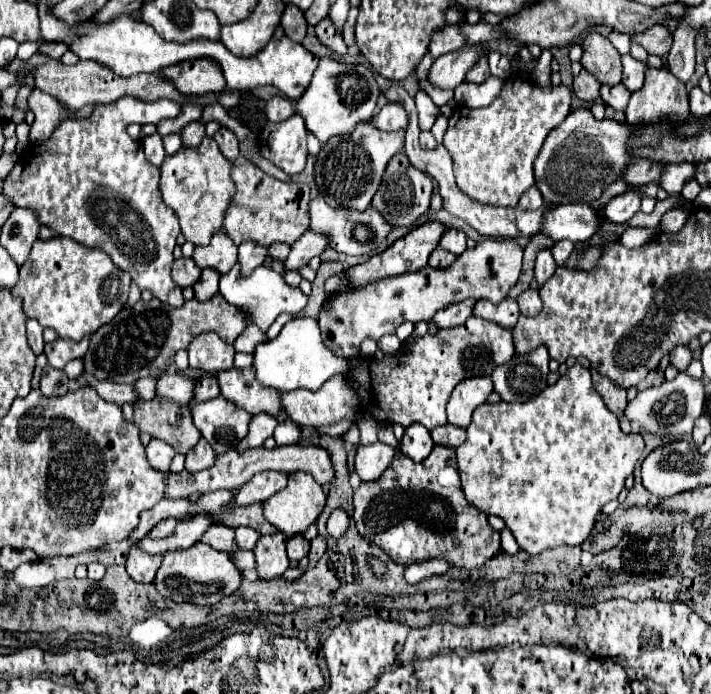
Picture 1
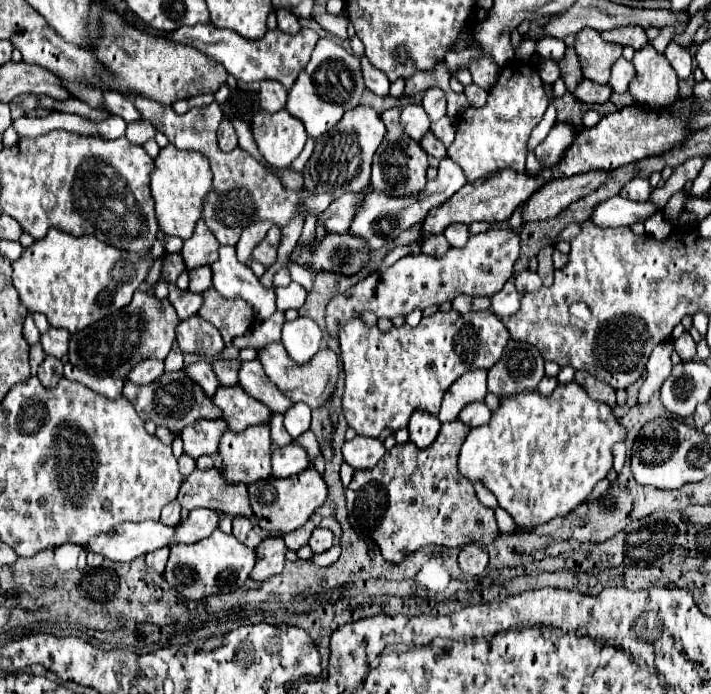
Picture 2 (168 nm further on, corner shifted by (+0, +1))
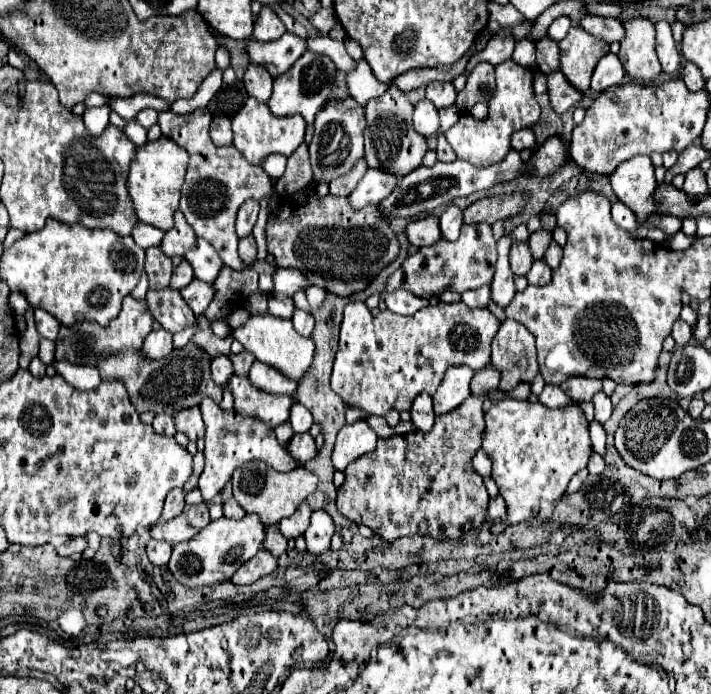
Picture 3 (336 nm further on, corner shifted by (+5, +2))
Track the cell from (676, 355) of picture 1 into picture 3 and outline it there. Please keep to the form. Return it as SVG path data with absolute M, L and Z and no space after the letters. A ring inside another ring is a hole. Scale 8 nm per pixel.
M678 318L674 322L674 326L672 326L672 338L676 340L676 346L686 346L690 342L692 330L690 330L690 326L682 318Z

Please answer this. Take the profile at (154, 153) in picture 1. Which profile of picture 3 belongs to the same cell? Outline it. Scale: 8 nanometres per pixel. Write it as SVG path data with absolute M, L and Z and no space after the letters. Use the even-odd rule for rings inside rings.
M126 122L126 126L122 128L122 132L136 144L142 146L146 142L146 130L142 126L138 126L136 122Z

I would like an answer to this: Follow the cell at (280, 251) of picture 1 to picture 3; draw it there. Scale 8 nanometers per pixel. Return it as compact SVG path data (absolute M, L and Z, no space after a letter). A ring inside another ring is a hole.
M250 234L248 238L242 238L242 240L240 240L240 244L238 244L238 254L240 254L240 260L242 260L246 266L254 264L254 260L256 260L256 240L254 240L252 234Z

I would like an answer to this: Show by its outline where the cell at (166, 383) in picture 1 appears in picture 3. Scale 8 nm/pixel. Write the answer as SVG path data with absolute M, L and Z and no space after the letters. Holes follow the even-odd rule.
M222 354L222 356L212 358L212 378L214 378L216 384L222 384L224 386L232 374L234 374L234 370L232 370L230 356Z

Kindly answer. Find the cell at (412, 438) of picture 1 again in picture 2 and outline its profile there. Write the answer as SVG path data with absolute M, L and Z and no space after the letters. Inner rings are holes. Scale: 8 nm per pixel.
M415 411L411 415L409 421L409 441L417 443L417 447L429 447L429 443L433 443L433 439L439 433L439 419L429 415L427 411Z

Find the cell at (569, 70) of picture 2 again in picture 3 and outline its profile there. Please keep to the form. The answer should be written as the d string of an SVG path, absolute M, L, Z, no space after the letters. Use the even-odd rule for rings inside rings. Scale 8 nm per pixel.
M544 36L542 40L538 40L536 42L536 62L538 62L538 68L544 74L550 74L550 72L560 70L560 50L558 50L558 42L554 42L548 36Z

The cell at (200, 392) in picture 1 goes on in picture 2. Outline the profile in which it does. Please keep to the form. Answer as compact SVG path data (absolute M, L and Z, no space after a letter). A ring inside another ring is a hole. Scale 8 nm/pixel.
M215 359L215 365L213 365L213 371L217 375L217 381L219 385L223 387L229 387L229 385L235 385L237 383L237 371L239 371L239 365L241 361L225 361L225 359Z

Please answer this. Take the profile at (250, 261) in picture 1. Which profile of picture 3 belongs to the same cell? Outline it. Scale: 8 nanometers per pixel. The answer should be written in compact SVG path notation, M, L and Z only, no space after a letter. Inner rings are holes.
M248 198L248 202L244 202L244 206L240 206L238 216L236 216L238 238L244 238L252 232L254 224L256 224L256 218L258 218L258 210L260 210L260 204L252 202L252 198Z

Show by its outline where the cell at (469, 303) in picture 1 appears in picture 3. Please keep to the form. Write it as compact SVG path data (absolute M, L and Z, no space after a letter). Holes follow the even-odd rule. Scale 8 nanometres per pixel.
M490 284L462 294L462 302L470 308L484 308L488 304L488 300L490 300Z

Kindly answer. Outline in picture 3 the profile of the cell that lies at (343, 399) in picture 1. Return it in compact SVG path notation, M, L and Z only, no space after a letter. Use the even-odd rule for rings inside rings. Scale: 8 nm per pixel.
M264 312L264 314L250 314L250 318L242 326L234 328L232 336L246 350L250 350L256 356L256 360L278 368L282 374L286 374L288 378L292 378L296 382L300 382L300 378L308 370L308 366L312 364L314 342L310 338L304 338L304 336L296 334L296 330L292 326L292 320L272 318L272 314L268 314L268 312Z

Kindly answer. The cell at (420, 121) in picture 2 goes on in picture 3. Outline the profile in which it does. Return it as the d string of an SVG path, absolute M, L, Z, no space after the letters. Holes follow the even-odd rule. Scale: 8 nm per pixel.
M422 100L422 102L416 104L416 110L414 110L414 128L420 130L420 134L424 134L426 138L440 130L438 108L432 106L432 102Z

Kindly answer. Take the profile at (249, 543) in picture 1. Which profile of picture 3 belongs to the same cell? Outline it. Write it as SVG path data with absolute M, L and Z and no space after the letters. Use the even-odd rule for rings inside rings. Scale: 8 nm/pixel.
M232 498L228 502L224 502L224 516L226 518L234 518L234 520L240 520L246 516L246 512L242 510L242 506Z

